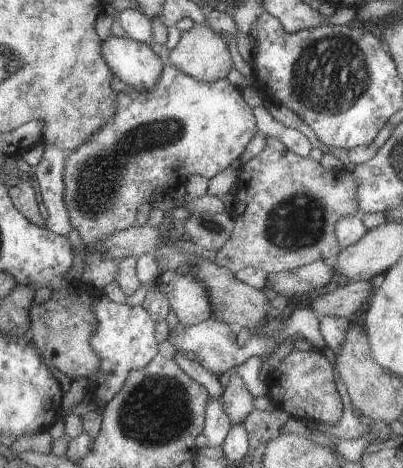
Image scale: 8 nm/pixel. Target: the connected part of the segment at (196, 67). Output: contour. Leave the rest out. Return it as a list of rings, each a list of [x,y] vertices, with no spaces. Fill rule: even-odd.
[[[195,24],[189,31],[182,32],[180,41],[170,51],[167,65],[175,66],[193,79],[207,83],[226,78],[234,68],[226,40],[205,24]]]

